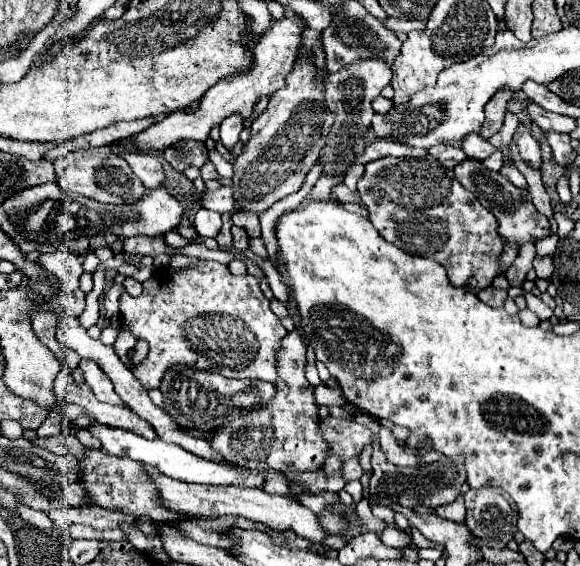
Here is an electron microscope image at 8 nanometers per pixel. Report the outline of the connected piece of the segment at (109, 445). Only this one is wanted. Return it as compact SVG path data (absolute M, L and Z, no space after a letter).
M92 423L90 427L90 435L96 437L102 445L104 451L108 451L110 455L118 455L118 457L130 457L130 459L136 459L140 463L148 463L148 465L154 465L160 473L172 477L172 479L178 479L178 481L188 481L188 483L210 483L210 485L242 485L242 487L262 487L264 485L264 475L262 473L250 473L250 475L242 475L238 473L236 469L230 469L226 465L216 465L212 461L206 461L206 459L200 459L200 457L194 457L192 453L184 451L182 447L178 445L170 445L170 443L164 443L162 439L154 439L154 441L148 441L136 433L130 433L130 431L124 431L124 429L116 429L116 427L108 427L108 425L98 425L98 423Z

